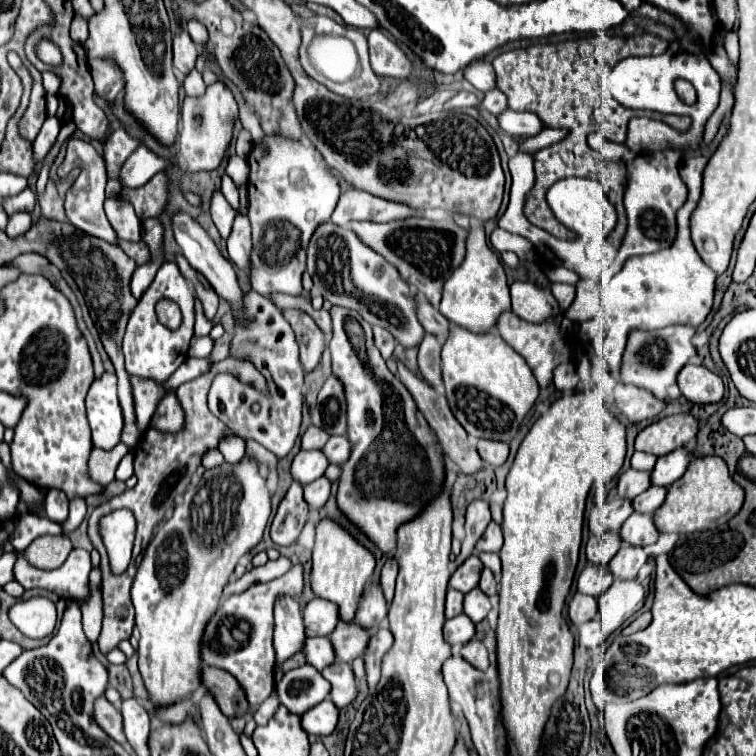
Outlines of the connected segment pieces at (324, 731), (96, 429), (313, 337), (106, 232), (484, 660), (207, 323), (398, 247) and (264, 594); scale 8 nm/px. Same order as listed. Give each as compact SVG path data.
M323 700L321 704L309 708L301 716L303 730L307 734L315 734L315 736L331 734L337 726L337 720L339 720L339 710L335 708L335 704L331 704L331 700Z
M103 372L89 388L87 418L95 448L111 450L121 442L123 410L117 400L117 376Z
M283 310L283 316L291 324L295 336L297 336L297 344L301 350L301 362L305 366L305 372L313 372L321 360L323 350L325 350L323 332L313 322L313 318L301 310Z
M69 140L67 146L67 156L65 162L59 166L57 174L59 176L67 176L73 168L81 168L81 174L77 176L77 180L73 182L73 186L67 190L65 196L65 214L67 220L77 226L79 230L97 236L109 244L119 244L119 238L115 234L115 230L111 228L105 212L103 212L103 200L105 200L105 184L107 184L107 172L105 172L105 160L95 152L95 148L83 140Z
M473 638L473 640L469 640L467 644L463 644L461 656L463 656L467 662L475 664L475 668L479 668L479 670L487 670L487 668L489 668L487 648L485 648L485 644L483 644L481 640L475 640L475 638Z
M195 298L195 318L197 318L197 322L195 322L195 330L197 330L197 332L211 332L213 322L205 318L203 306L201 306L201 302L199 302L197 298Z
M407 218L393 220L387 224L375 222L351 222L351 230L359 236L363 244L381 254L389 264L393 264L403 280L423 294L433 308L441 302L441 292L445 280L453 274L455 268L463 262L467 230L459 228L451 220L429 220L429 218Z
M293 566L285 576L255 584L241 594L225 598L205 626L201 638L201 662L229 672L245 692L249 706L259 706L275 690L273 650L273 604L279 594L297 598L303 590L303 568Z

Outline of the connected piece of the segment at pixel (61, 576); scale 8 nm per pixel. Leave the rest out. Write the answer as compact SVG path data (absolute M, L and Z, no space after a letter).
M75 548L63 566L55 570L41 570L31 566L21 552L17 552L17 560L13 566L13 576L23 588L43 588L55 592L65 600L87 600L89 598L89 572L91 560L89 552Z

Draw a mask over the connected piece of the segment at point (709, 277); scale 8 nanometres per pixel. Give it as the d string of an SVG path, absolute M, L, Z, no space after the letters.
M705 154L687 156L679 166L681 178L689 188L689 196L677 210L677 236L673 244L655 254L629 258L623 270L617 272L601 290L601 310L595 320L605 332L601 356L607 360L607 368L613 376L619 376L623 350L631 330L657 330L673 324L687 324L697 328L711 312L717 274L703 264L703 260L695 252L695 246L691 244L689 234L689 218L701 196L703 170L707 166L707 160L709 156Z

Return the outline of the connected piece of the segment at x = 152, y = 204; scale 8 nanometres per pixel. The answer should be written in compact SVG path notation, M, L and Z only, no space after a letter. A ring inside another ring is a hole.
M159 172L141 188L125 188L121 190L121 198L135 206L135 212L141 220L159 216L167 200L167 176Z

